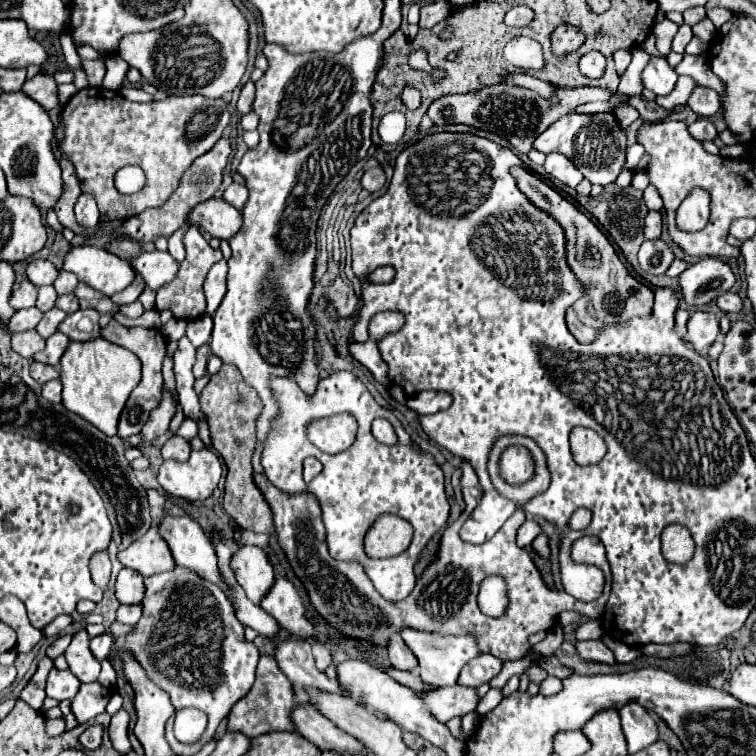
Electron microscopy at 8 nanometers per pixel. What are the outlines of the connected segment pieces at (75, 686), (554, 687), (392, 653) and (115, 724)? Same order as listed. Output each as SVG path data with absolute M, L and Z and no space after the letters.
M53 667L47 680L47 696L57 700L65 700L65 698L71 700L77 694L80 685L81 682L71 673L71 670L57 670Z
M547 676L541 682L541 694L557 694L557 692L561 692L561 688L563 688L563 682L555 676Z
M397 632L389 638L389 642L387 642L387 652L389 652L389 660L391 660L391 664L393 664L395 668L407 670L407 672L411 672L411 670L417 668L413 652L407 648L407 644L403 644L403 638L401 638Z
M123 708L111 716L111 724L109 724L109 738L113 748L119 754L127 754L131 750L131 742L129 742L128 727L130 716Z

